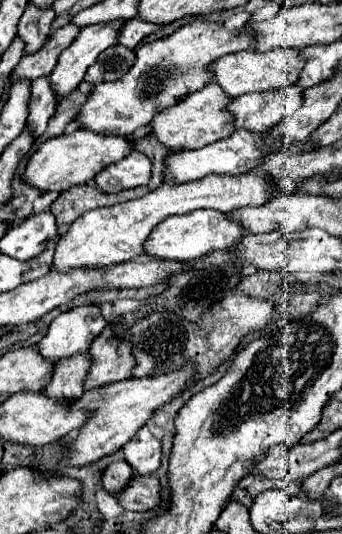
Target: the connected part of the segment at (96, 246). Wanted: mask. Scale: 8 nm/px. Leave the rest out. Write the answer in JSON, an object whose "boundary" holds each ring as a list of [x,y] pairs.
{"boundary":[[[245,172],[241,176],[205,176],[205,180],[185,184],[161,184],[143,198],[109,208],[95,208],[79,216],[67,226],[67,234],[63,232],[59,236],[51,270],[71,272],[77,268],[107,268],[133,260],[133,256],[145,254],[145,240],[149,238],[149,232],[173,214],[187,214],[199,208],[213,208],[229,214],[237,208],[265,204],[265,200],[271,200],[275,194],[277,192],[269,192],[269,180],[265,180],[265,176],[257,176],[255,172]]]}

